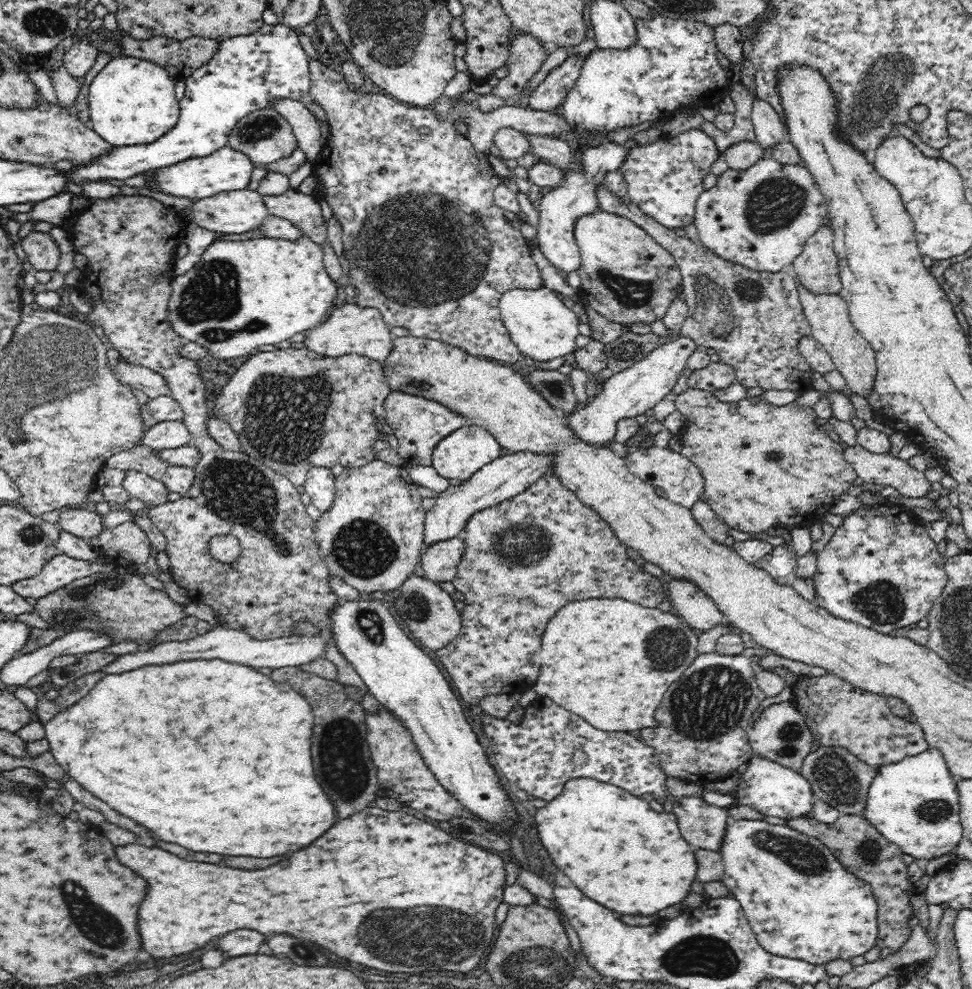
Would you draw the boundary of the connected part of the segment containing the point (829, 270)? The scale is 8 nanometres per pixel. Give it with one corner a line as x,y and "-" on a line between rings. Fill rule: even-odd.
822,225
793,262
798,280
816,294
839,294
840,259
834,251
834,231

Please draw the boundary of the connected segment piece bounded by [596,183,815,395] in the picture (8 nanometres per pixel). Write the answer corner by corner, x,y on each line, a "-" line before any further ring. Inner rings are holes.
603,183
596,186
596,198
600,209
628,218
643,228
675,258
683,278
681,281
682,298
688,309
688,316
679,332
680,337
692,339
698,348
703,350
714,348
722,362
735,370
737,382
740,382
746,389
789,390
801,395
807,390
815,388
812,381
814,370
798,350
800,339
812,334
810,324
803,313
796,281
792,277
784,271
756,272
739,264
728,262
713,254
701,243
676,235
672,229
665,227
640,210
630,198
617,196

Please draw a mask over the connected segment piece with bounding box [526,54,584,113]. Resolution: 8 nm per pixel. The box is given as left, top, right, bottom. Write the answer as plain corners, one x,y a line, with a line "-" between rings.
573,57
569,58
540,84
538,88
532,91
528,97
528,109
538,112
555,113
560,106
563,106
564,100
574,88
578,76
580,76
580,67
584,60

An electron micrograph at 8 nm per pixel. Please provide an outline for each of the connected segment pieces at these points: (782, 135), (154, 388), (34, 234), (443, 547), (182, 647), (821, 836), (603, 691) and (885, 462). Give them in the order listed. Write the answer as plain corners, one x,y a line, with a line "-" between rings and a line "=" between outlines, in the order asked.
755,98
751,112
752,125
755,132
755,141
765,152
776,148
778,144
789,139
787,127
780,121
776,111
770,104
=
121,360
114,373
120,374
120,382
130,385
132,388
142,390
152,400
157,396
171,394
170,385
164,375
140,365
129,365
127,361
=
33,230
18,247
34,269
52,272
60,262
60,247
50,233
=
460,537
426,548
421,556
421,574
435,583
450,582
462,563
465,548
465,541
=
329,623
322,625
318,636
288,636
274,639
255,639
248,633
228,628
224,624
216,624
215,627
205,634
196,635
196,638
185,641
166,641
156,643
150,648
139,649
133,653
118,655
110,664
100,671
104,675
124,674
136,668
144,666
164,666
181,661
208,661
224,660
231,664
244,664
250,668
284,668
298,667
314,661
317,656
324,657
324,642
331,640
331,627
=
841,815
832,824
824,824
816,819
792,818
789,827
817,838
825,844
839,863
858,880
864,881
870,888
877,904
877,937
875,947
889,948
894,953
904,948
913,932
908,922
914,915
912,895
920,893
908,874
909,866
902,859
903,852
894,843
880,834
880,831
863,815
=
621,599
582,600
562,608
548,624
542,638
544,662
540,676
531,686
541,697
552,698
558,706
582,716
604,732
634,732
656,726
656,708
662,694
699,656
698,631
679,615
656,607
=
847,446
844,458
852,465
863,482
893,486
897,494
920,498
929,492
931,482
923,471
910,466
908,461
888,453
876,454
858,446

